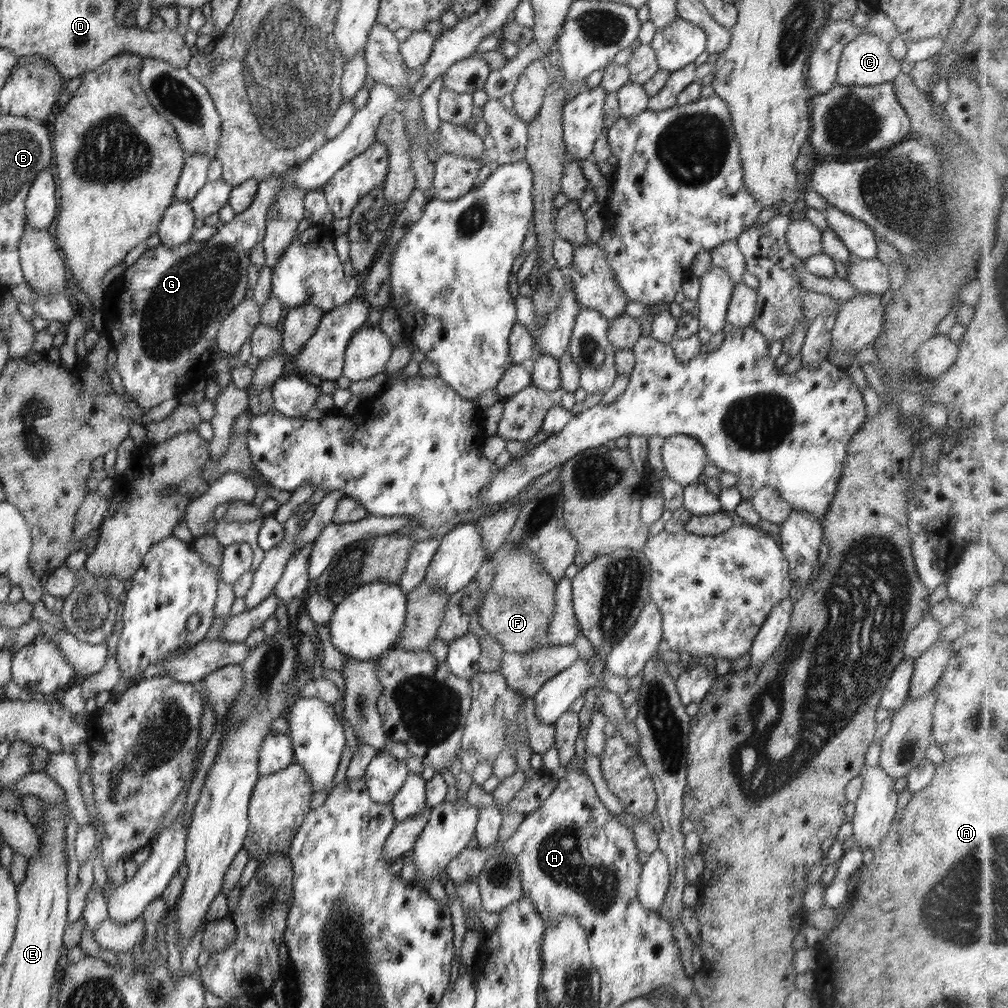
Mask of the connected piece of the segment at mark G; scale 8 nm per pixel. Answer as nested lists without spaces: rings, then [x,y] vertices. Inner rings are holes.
[[[375,83],[370,88],[368,100],[355,112],[349,125],[336,138],[323,144],[310,158],[293,166],[283,176],[259,182],[250,208],[237,214],[230,222],[220,224],[218,232],[212,238],[202,242],[190,240],[172,248],[163,245],[148,248],[133,265],[112,281],[109,290],[105,292],[102,309],[105,332],[112,349],[116,350],[116,370],[120,373],[125,392],[134,397],[145,412],[168,399],[184,395],[188,390],[194,390],[197,382],[206,377],[206,369],[211,366],[211,358],[216,350],[215,338],[221,322],[245,299],[250,252],[256,244],[263,241],[267,212],[274,206],[274,200],[278,200],[277,192],[282,187],[302,187],[306,192],[323,187],[345,164],[377,142],[376,130],[386,113],[392,110],[402,113],[407,107],[407,98],[401,97],[394,87],[384,83]]]

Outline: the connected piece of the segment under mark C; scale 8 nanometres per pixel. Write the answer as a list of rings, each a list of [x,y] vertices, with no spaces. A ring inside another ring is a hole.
[[[866,32],[860,34],[843,48],[836,82],[846,86],[874,86],[893,81],[902,73],[901,63],[892,56],[888,48],[889,42],[884,42],[879,36]]]

